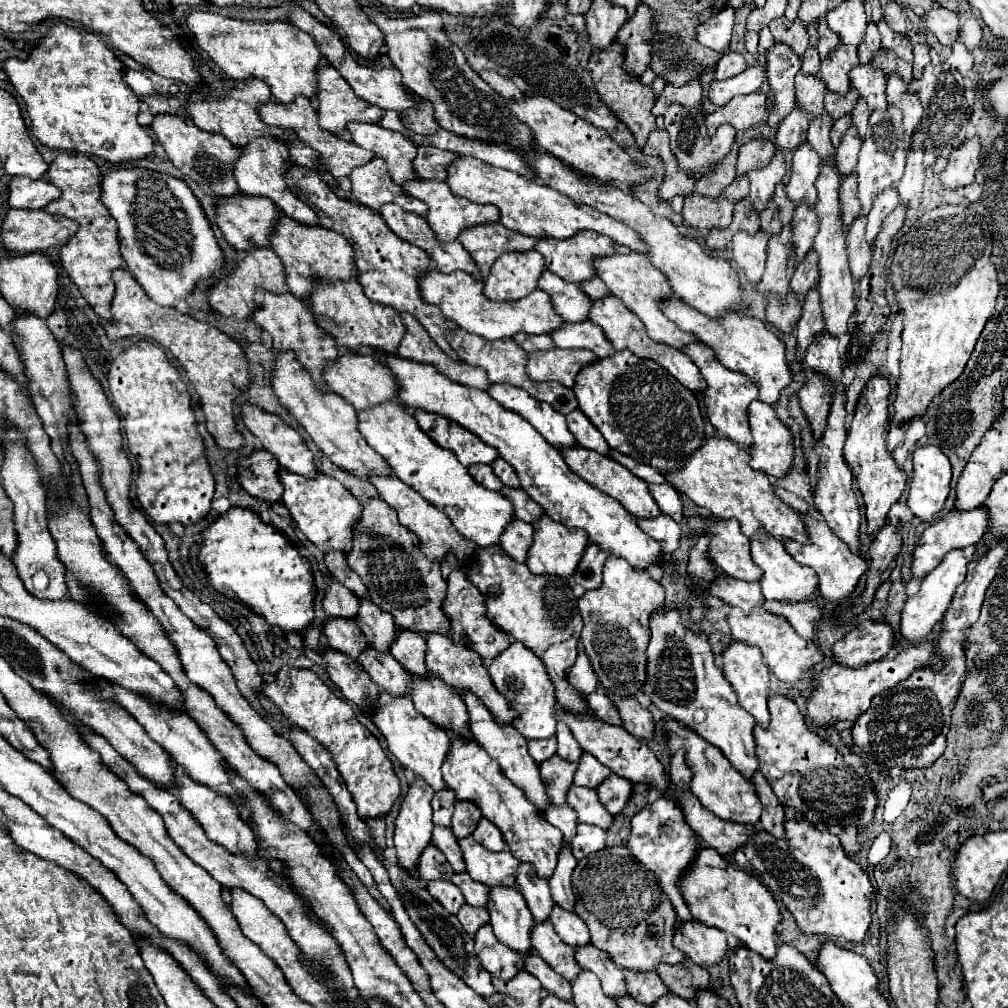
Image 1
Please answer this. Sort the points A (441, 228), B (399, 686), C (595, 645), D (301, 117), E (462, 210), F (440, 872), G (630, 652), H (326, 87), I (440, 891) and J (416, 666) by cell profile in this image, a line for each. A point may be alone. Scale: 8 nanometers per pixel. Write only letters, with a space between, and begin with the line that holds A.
A E
B
C G
D
F
H
I
J

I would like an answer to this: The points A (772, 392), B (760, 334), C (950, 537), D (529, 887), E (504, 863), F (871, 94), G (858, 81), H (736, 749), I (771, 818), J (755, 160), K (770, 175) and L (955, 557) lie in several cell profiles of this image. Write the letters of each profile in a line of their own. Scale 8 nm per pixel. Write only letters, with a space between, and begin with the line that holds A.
A B
C
D
E
F G
H
I
J
K
L

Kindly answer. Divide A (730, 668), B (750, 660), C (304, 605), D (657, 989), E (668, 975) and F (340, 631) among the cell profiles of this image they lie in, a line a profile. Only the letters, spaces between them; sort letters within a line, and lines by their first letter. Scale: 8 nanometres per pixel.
A B
C
D
E
F

